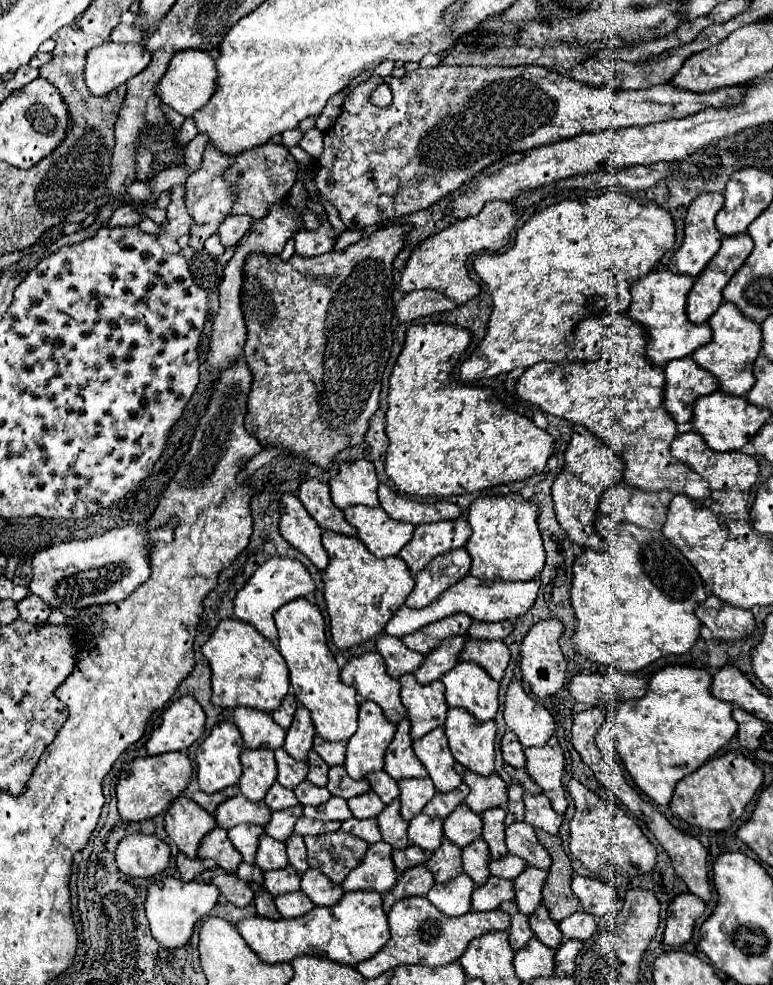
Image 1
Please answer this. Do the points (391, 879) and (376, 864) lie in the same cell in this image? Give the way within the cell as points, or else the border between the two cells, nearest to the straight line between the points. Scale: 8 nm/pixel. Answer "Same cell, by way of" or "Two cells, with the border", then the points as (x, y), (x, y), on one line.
Same cell, by way of (385, 870)

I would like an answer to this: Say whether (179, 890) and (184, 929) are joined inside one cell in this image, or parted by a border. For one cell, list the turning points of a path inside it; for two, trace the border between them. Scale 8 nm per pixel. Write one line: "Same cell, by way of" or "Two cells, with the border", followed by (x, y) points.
Same cell, by way of (178, 910)

